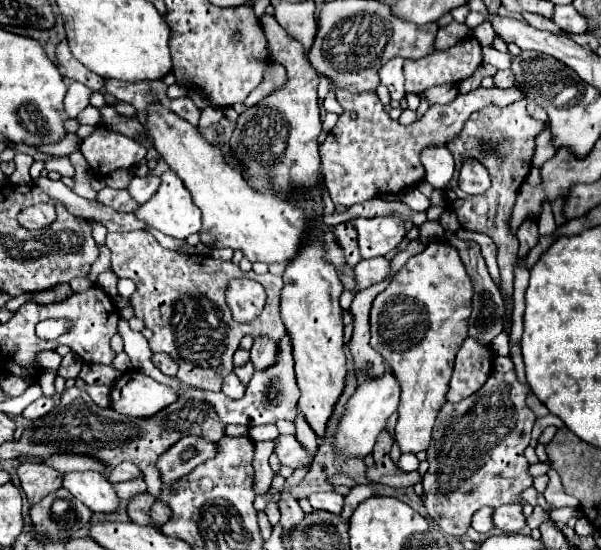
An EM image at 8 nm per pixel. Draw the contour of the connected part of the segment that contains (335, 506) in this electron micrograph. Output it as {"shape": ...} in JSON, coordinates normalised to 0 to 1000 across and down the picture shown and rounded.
{"shape":[[[521,896],[511,907],[524,929],[551,929],[561,936],[571,922],[571,904],[561,896]]]}

